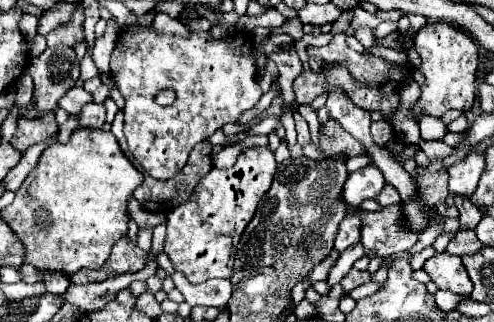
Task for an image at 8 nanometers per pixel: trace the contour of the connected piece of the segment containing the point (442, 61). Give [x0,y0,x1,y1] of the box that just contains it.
[412,22,478,116]

